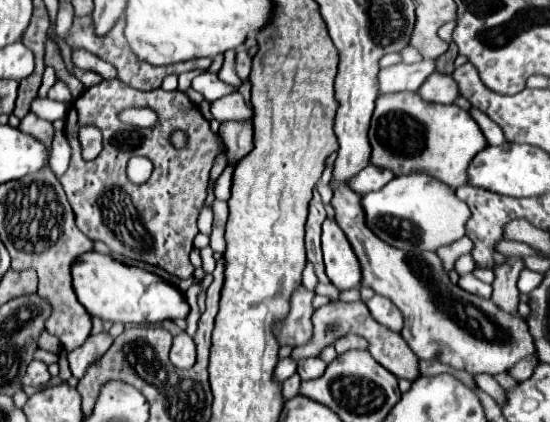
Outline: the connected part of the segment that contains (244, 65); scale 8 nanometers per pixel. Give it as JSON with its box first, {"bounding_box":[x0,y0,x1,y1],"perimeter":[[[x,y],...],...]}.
{"bounding_box":[235,48,251,80],"perimeter":[[[239,48],[239,50],[237,50],[235,70],[237,70],[237,76],[239,76],[241,80],[247,80],[247,78],[249,78],[249,72],[251,72],[251,58],[249,58],[249,54],[247,54],[245,48]]]}

